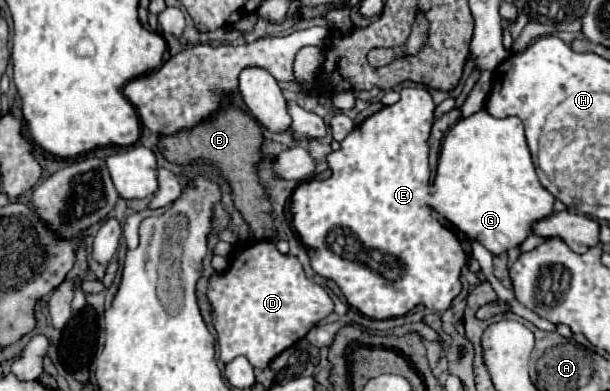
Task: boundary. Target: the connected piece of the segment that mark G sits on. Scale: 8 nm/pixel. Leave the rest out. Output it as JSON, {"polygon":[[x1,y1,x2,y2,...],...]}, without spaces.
{"polygon":[[479,110,469,118,461,118,447,134,441,146,441,164,431,186,429,206,453,226,465,232,469,238,483,244,493,256,505,254,509,248,517,248,533,230,533,224,551,216,555,198,541,186,531,154,523,134,523,122,515,116,493,118,489,112]]}

